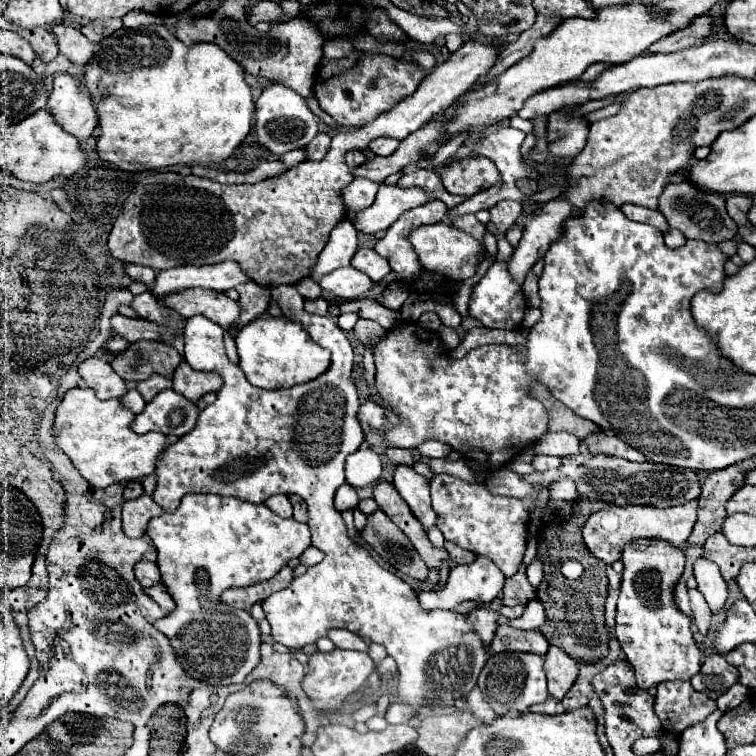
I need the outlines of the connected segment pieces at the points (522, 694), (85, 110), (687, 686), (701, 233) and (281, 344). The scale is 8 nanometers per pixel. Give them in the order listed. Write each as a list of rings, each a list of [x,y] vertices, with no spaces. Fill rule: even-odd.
[[[500,652],[492,654],[480,672],[478,688],[482,698],[492,706],[498,716],[526,712],[532,704],[544,702],[550,694],[546,688],[546,676],[542,670],[544,656],[534,652]]]
[[[68,72],[54,74],[54,88],[48,106],[54,118],[64,124],[64,130],[76,134],[80,140],[86,140],[98,126],[98,114],[88,90]]]
[[[662,682],[656,688],[654,712],[662,720],[662,728],[672,730],[676,736],[714,710],[716,702],[698,694],[690,682]]]
[[[690,180],[680,184],[668,184],[658,198],[658,210],[666,216],[668,224],[680,230],[690,240],[704,240],[704,242],[724,242],[736,238],[736,224],[728,216],[724,198],[720,194],[704,192]]]
[[[260,316],[246,324],[238,336],[238,366],[246,374],[248,382],[258,388],[292,388],[296,384],[304,384],[308,380],[318,378],[330,362],[328,350],[316,346],[312,338],[304,332],[304,328],[288,318],[270,318]]]

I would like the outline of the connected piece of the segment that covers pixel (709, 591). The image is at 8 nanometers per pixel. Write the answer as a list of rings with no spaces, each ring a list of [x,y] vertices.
[[[700,556],[694,562],[694,578],[696,578],[698,590],[702,592],[710,610],[712,612],[720,610],[728,598],[728,588],[726,588],[726,582],[724,582],[718,566],[714,562],[710,562],[708,558]]]

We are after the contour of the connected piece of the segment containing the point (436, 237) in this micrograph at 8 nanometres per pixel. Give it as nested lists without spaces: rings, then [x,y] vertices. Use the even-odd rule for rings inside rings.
[[[440,222],[440,224],[428,224],[428,226],[420,226],[414,232],[410,232],[410,242],[420,258],[420,264],[424,266],[424,270],[428,272],[436,272],[436,274],[444,274],[450,280],[468,280],[478,272],[480,260],[482,260],[482,244],[466,234],[464,230],[458,230],[452,224]]]

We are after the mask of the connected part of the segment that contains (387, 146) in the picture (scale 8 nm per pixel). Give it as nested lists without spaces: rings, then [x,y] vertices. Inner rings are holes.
[[[376,138],[368,148],[378,156],[388,156],[388,154],[394,154],[398,146],[400,146],[400,140],[396,138]]]

